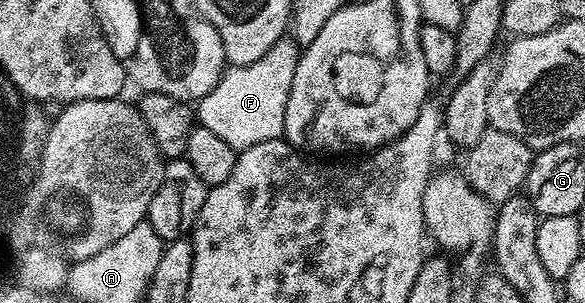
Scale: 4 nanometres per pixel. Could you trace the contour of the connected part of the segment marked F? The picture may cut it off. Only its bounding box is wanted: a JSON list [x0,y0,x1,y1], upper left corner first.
[197,35,300,151]

